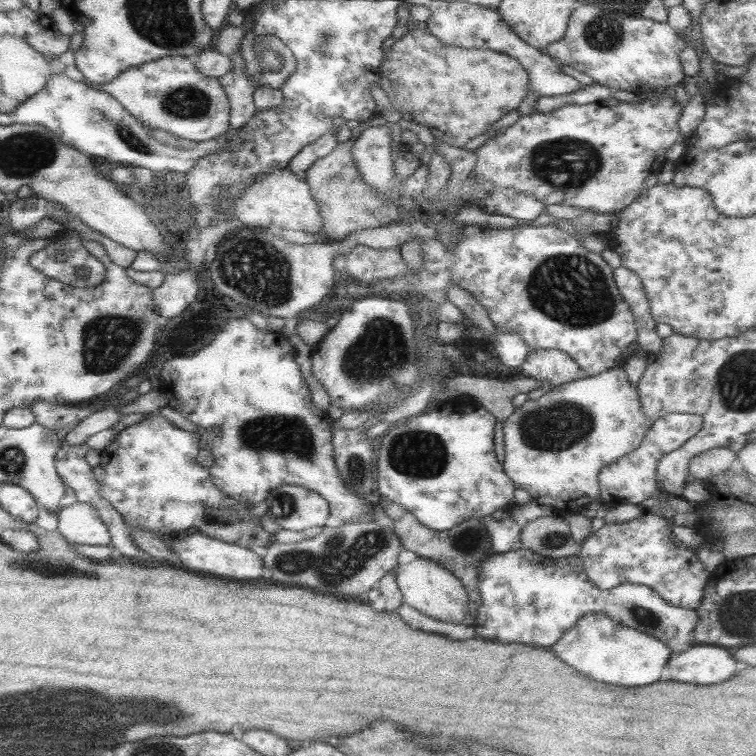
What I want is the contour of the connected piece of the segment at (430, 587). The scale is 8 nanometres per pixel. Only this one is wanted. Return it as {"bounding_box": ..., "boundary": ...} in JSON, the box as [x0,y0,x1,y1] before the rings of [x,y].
{"bounding_box":[395,557,470,624],"boundary":[[[415,557],[411,562],[407,562],[395,567],[395,582],[399,592],[402,594],[402,603],[411,606],[419,613],[441,620],[447,623],[459,624],[470,623],[470,610],[468,608],[468,598],[457,577],[445,567],[441,567],[436,561],[428,558]]]}

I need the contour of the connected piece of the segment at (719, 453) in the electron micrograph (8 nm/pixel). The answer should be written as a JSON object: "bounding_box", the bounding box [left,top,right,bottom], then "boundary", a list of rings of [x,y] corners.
{"bounding_box":[687,448,736,480],"boundary":[[[728,448],[704,450],[687,462],[689,479],[702,480],[711,476],[717,477],[729,470],[735,458],[736,452]]]}

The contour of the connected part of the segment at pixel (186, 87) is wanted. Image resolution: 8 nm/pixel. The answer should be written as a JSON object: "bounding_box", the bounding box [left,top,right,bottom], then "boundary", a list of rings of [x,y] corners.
{"bounding_box":[94,56,229,142],"boundary":[[[166,56],[137,66],[131,66],[117,74],[109,82],[94,86],[97,90],[113,97],[143,128],[163,130],[185,141],[205,142],[225,134],[229,130],[228,100],[217,79],[206,77],[195,69],[193,58]]]}

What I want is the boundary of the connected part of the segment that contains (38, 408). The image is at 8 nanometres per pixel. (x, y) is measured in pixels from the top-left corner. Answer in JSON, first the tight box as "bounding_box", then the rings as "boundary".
{"bounding_box":[30,401,92,431],"boundary":[[[35,401],[30,411],[33,413],[34,422],[52,431],[71,430],[82,418],[89,416],[92,410],[81,408],[82,405],[55,405],[45,401]]]}

